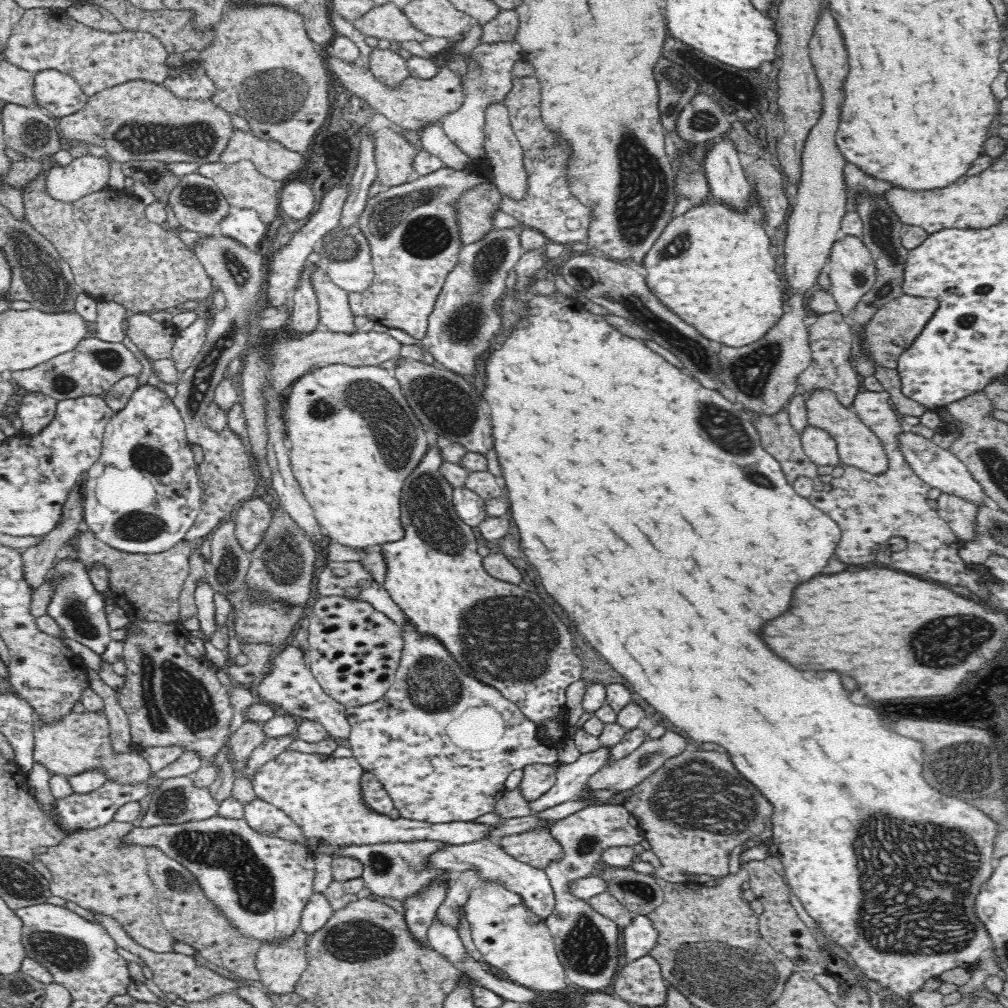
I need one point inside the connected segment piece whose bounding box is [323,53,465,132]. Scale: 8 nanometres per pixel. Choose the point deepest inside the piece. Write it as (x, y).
(415, 102)

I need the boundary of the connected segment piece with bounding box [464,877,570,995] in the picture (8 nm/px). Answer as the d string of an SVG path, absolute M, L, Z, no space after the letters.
M478 878L478 884L470 888L464 910L473 942L482 954L483 963L487 967L494 966L506 972L508 978L532 990L540 990L545 995L558 995L570 982L565 968L558 958L553 936L547 924L537 914L534 914L524 903L522 897L503 885L497 878Z

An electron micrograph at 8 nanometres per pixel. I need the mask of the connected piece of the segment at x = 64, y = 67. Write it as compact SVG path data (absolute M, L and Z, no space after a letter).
M26 9L8 39L4 58L33 74L54 69L74 78L88 97L132 80L161 84L168 79L168 51L155 36L125 29L109 33L70 18L62 9Z

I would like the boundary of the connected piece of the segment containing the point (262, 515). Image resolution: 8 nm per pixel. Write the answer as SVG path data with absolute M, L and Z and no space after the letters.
M252 496L238 505L231 518L234 520L234 535L240 547L251 554L262 542L273 514L264 500Z

